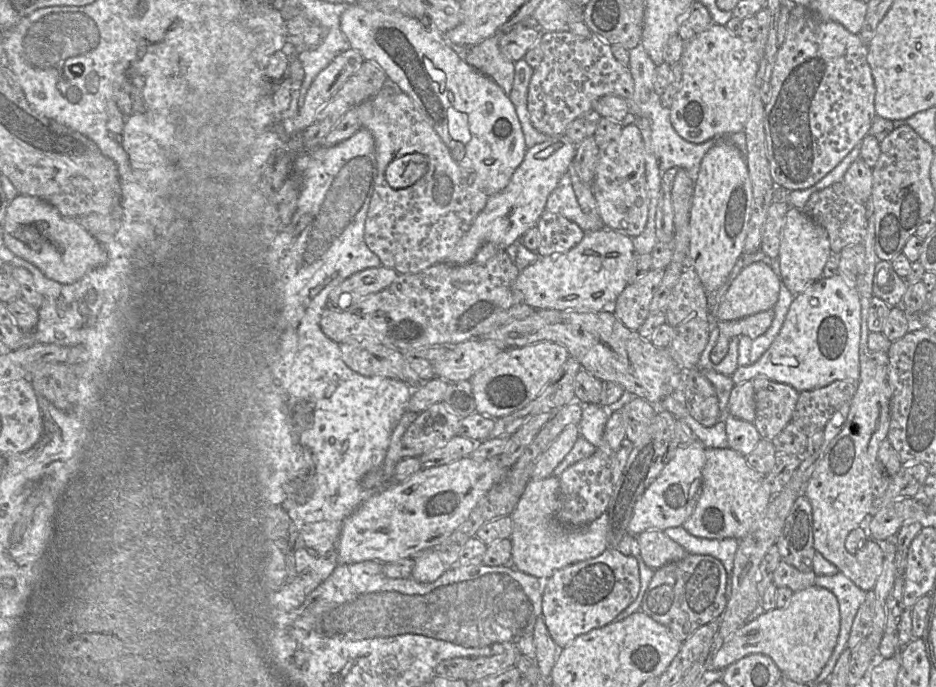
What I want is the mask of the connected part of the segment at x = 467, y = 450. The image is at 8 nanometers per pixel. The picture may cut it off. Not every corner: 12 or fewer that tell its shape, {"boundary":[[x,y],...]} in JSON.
{"boundary":[[456,435],[421,455],[421,468],[468,457],[476,441]]}

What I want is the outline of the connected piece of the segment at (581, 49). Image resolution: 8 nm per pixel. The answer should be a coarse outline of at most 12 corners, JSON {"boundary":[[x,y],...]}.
{"boundary":[[542,32],[530,120],[562,135],[634,81],[594,34]]}

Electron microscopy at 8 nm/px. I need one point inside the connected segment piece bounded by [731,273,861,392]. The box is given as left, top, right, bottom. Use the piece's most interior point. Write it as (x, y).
(818, 343)

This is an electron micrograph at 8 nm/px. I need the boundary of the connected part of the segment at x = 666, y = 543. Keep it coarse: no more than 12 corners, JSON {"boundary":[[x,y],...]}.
{"boundary":[[661,530],[636,536],[645,564],[656,570],[688,553]]}

